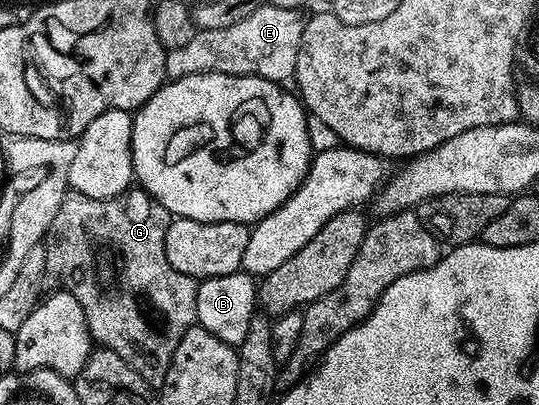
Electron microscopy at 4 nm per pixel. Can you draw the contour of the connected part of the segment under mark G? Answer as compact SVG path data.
M139 185L112 199L95 199L86 197L86 193L69 190L54 216L56 227L50 227L43 241L46 267L52 267L56 275L64 275L64 231L68 231L68 239L89 239L94 245L109 243L116 247L120 254L118 271L128 271L128 279L132 279L140 291L148 287L152 303L168 315L168 331L164 331L164 339L148 335L148 327L144 327L140 319L124 315L124 303L108 303L108 293L102 290L102 283L88 283L88 275L72 275L72 279L68 279L73 297L78 300L78 305L82 305L82 313L86 313L86 325L92 334L93 344L118 353L130 369L142 373L144 380L153 385L163 383L174 349L178 349L178 341L182 341L190 328L197 326L200 283L186 273L178 273L166 257L166 229L172 220L168 210Z

